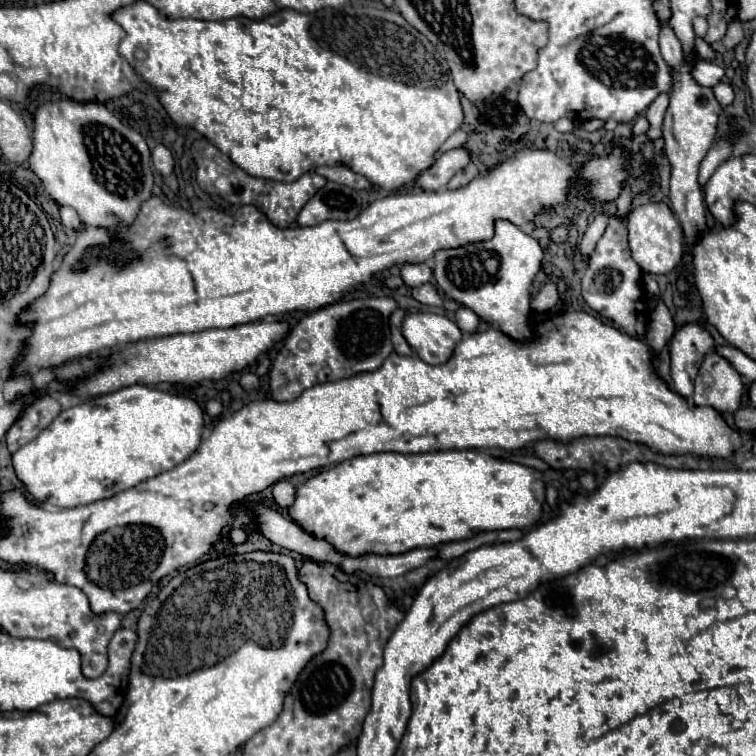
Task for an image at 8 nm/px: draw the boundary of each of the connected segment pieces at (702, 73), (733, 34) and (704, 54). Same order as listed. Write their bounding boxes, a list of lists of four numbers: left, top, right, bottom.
[[691,60,723,88],[721,20,745,50],[695,36,716,60]]

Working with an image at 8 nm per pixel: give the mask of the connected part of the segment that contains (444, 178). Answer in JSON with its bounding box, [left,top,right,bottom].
[417,148,471,190]

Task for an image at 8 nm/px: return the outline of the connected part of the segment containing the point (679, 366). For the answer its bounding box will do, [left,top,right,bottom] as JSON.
[671,322,715,398]

